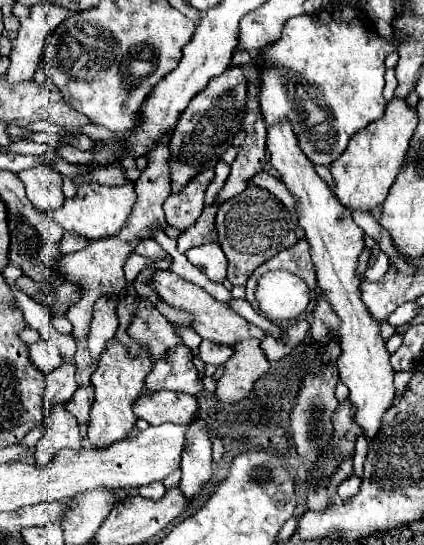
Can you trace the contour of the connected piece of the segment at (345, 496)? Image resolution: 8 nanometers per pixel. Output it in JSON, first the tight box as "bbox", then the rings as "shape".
{"bbox":[337,474,361,500],"shape":[[[353,474],[349,480],[345,480],[345,482],[341,482],[339,484],[339,490],[337,490],[337,494],[339,494],[339,498],[341,500],[351,500],[353,496],[357,496],[357,492],[359,492],[359,484],[361,484],[361,480]]]}

